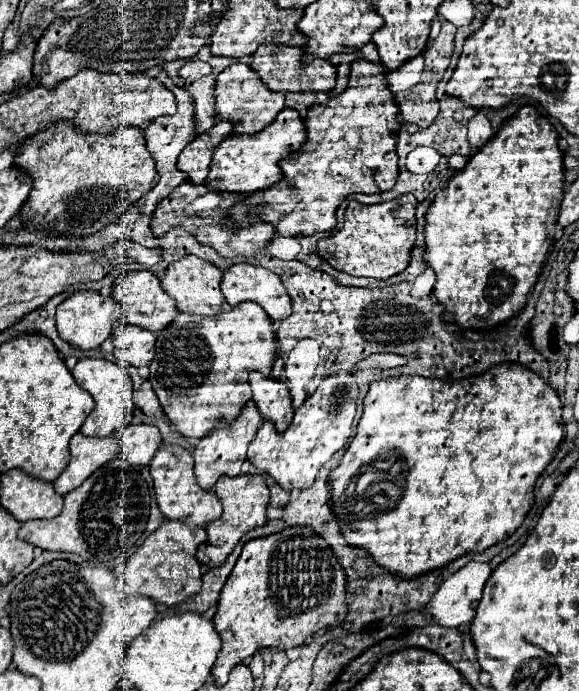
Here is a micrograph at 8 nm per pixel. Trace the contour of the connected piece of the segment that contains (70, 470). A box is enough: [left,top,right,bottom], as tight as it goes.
[55,434,119,496]

